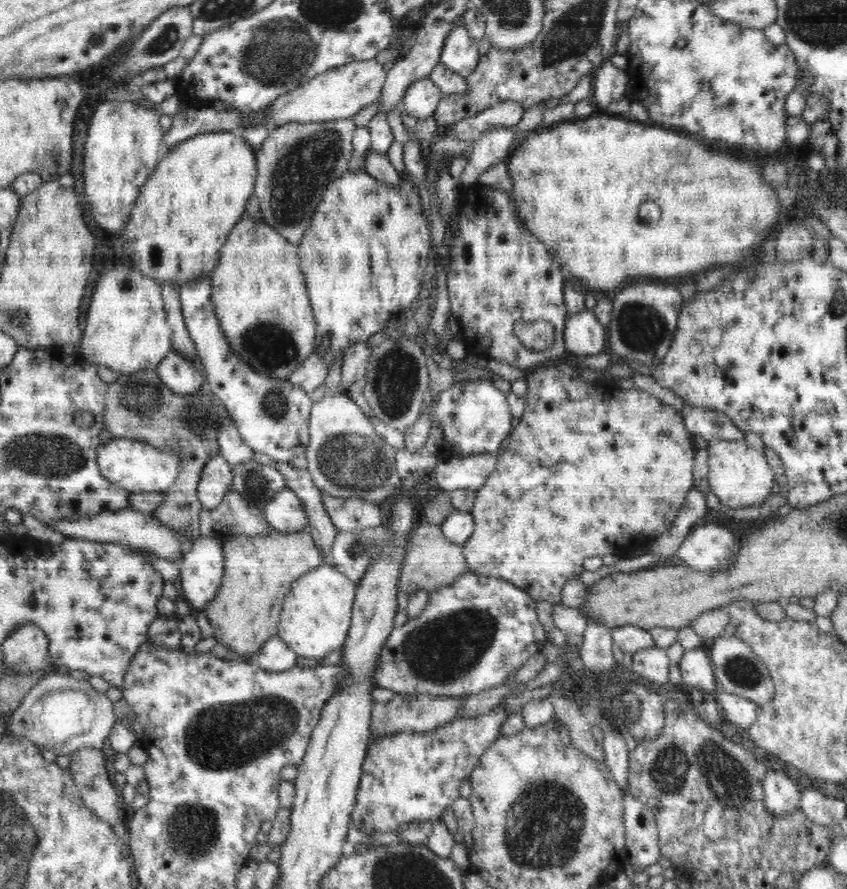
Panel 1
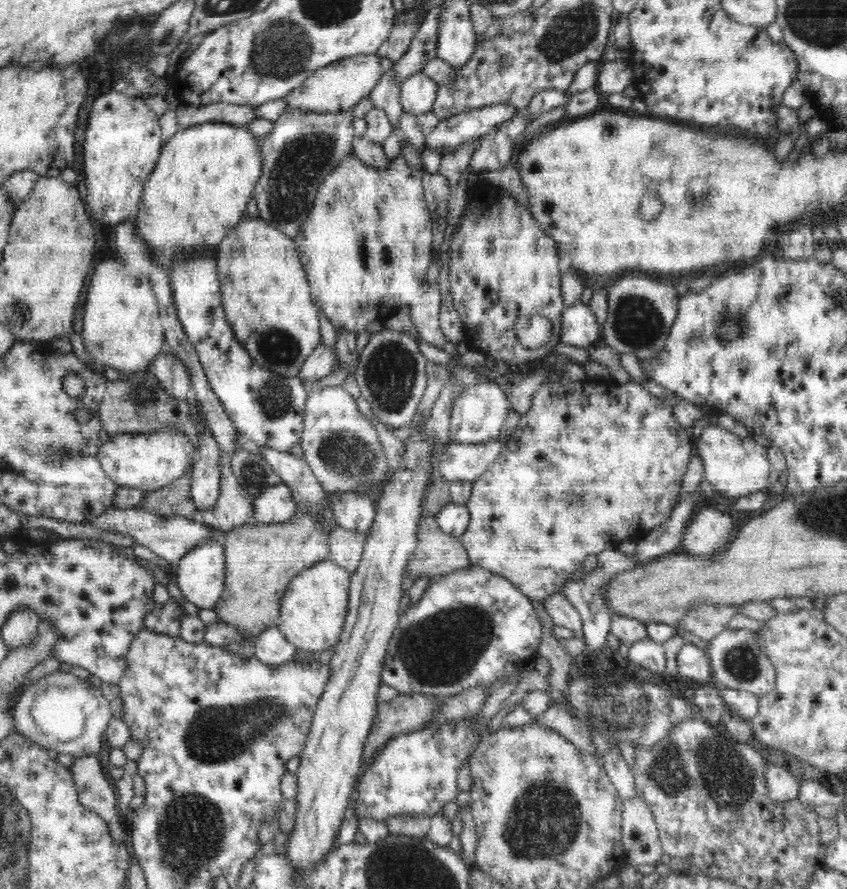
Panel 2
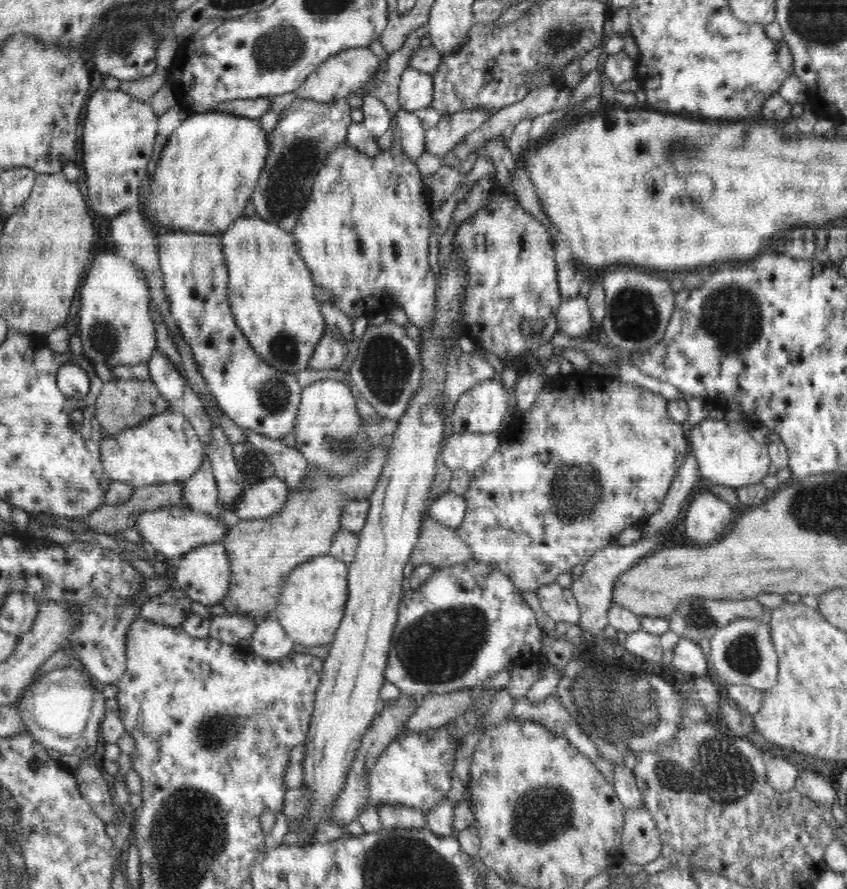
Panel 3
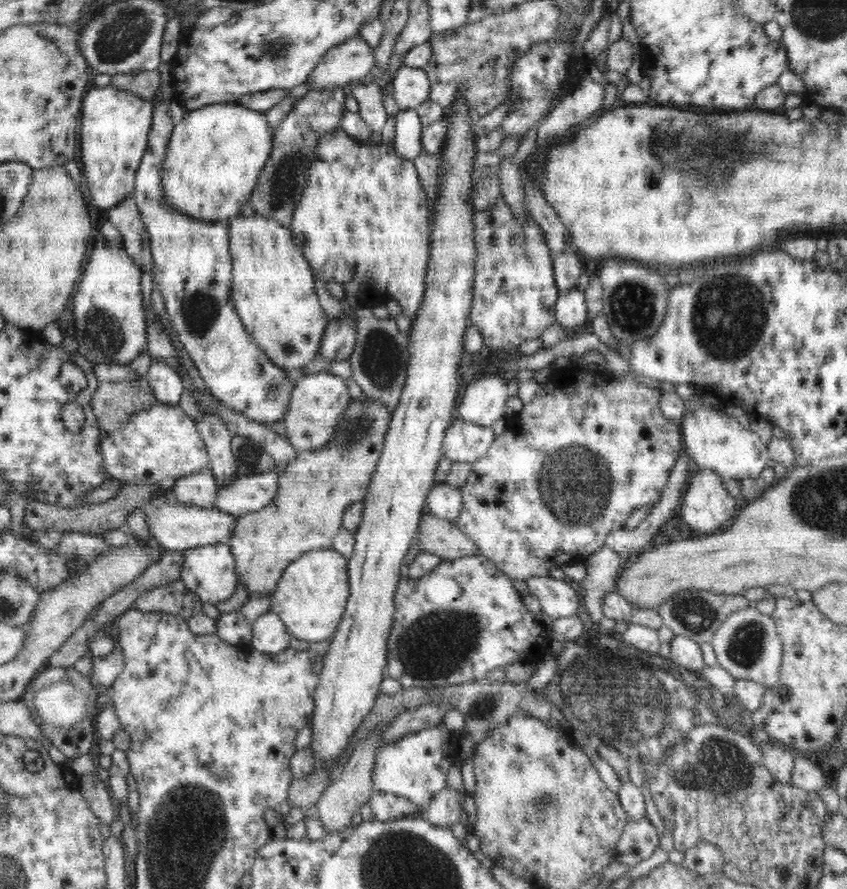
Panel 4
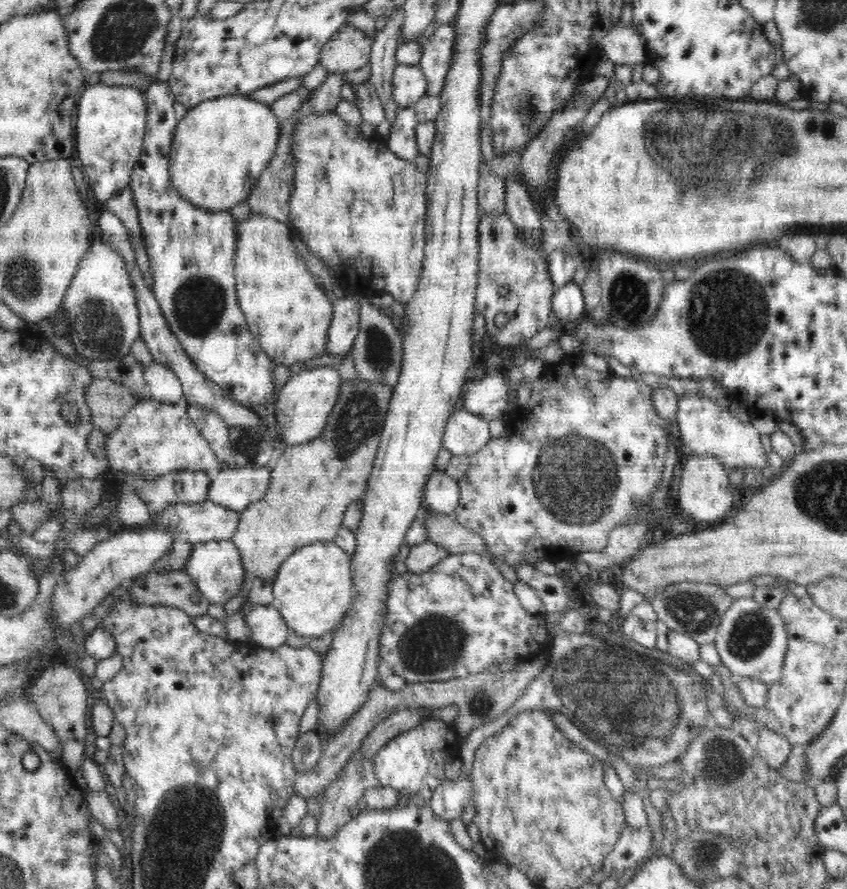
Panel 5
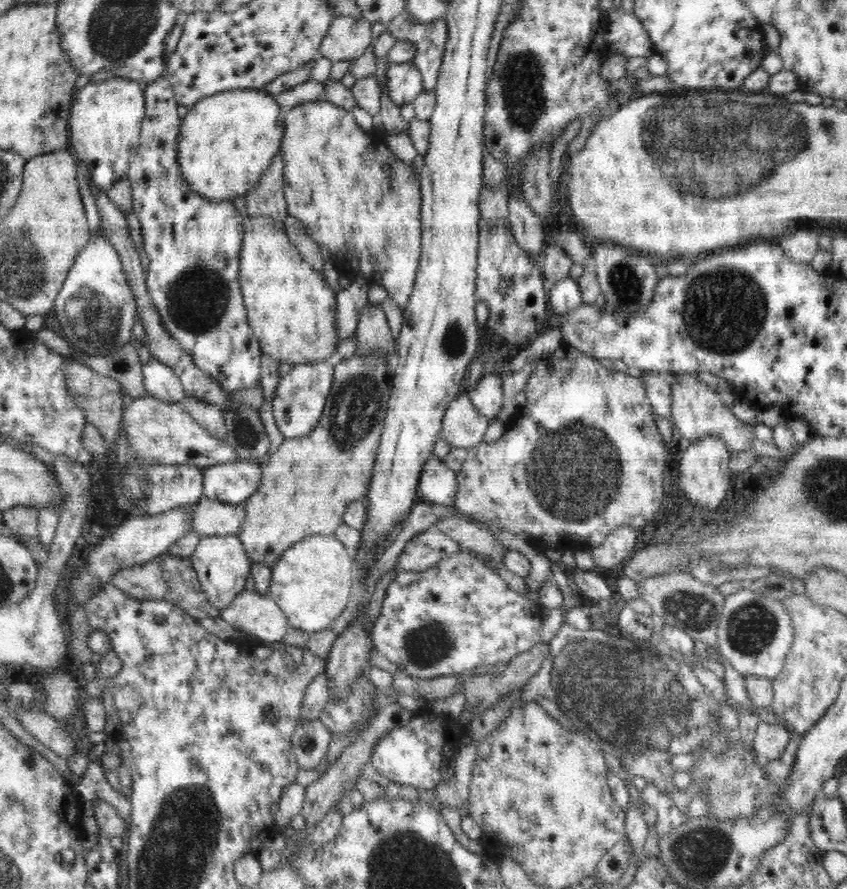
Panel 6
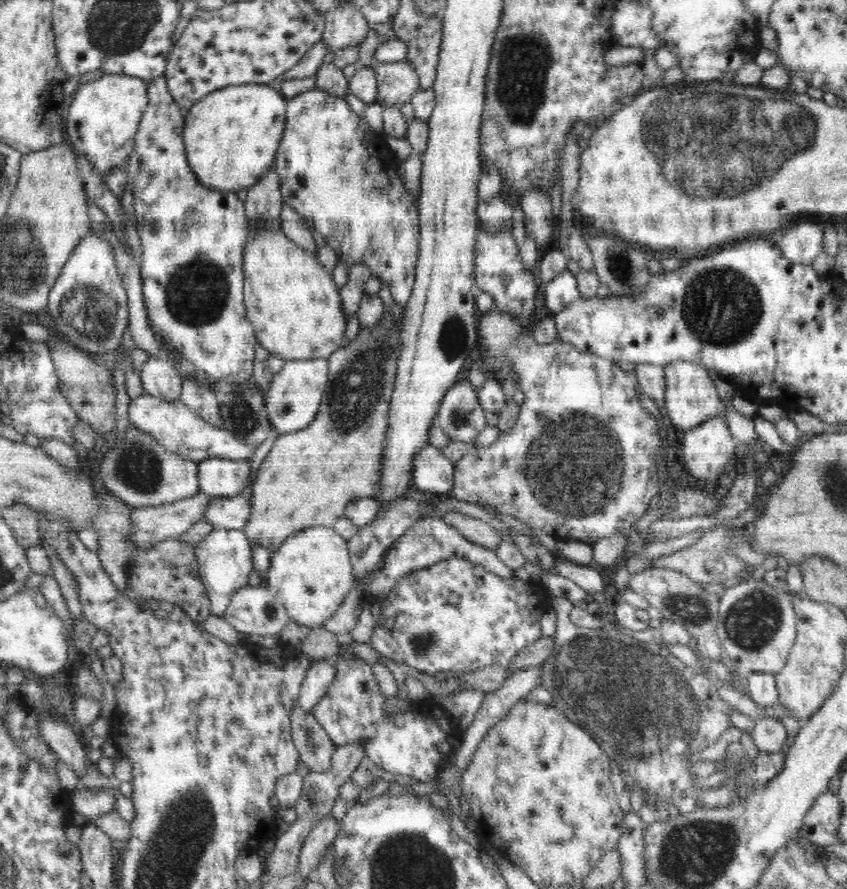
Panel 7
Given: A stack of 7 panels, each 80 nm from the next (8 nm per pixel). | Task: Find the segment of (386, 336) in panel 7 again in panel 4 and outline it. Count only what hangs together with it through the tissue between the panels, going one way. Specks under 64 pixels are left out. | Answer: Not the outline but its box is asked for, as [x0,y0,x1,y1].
[228,394,391,600]

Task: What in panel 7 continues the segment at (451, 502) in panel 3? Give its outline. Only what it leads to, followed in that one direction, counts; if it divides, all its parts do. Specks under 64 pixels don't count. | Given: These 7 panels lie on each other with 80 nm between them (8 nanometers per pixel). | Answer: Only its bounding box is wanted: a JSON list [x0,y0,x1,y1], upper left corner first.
[411,440,454,498]

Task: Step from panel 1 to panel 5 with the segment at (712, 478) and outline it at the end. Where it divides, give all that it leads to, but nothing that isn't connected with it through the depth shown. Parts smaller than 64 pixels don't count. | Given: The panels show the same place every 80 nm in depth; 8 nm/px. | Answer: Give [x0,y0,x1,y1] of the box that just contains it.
[674,394,768,470]

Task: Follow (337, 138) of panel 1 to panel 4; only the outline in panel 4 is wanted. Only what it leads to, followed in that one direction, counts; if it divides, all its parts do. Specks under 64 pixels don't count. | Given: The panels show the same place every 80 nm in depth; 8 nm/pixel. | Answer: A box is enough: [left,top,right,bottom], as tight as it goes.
[249,87,350,228]

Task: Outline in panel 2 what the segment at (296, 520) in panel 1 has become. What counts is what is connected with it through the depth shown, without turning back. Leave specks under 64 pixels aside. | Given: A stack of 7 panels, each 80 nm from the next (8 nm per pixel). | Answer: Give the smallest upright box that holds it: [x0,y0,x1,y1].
[253,484,297,524]

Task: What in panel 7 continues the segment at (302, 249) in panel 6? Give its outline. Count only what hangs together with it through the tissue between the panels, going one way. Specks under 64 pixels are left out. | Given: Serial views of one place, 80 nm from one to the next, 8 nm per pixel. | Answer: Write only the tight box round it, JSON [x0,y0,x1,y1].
[281,203,318,256]

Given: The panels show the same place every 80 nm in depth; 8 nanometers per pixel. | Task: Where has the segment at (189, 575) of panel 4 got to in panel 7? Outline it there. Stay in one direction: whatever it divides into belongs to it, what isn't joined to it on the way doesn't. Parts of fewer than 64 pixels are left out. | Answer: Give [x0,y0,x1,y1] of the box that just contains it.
[195,529,254,617]

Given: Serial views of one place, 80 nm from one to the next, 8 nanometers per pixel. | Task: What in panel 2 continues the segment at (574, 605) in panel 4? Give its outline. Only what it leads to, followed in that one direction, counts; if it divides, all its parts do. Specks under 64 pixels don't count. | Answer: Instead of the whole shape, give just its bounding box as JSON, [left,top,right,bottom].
[541,591,583,638]

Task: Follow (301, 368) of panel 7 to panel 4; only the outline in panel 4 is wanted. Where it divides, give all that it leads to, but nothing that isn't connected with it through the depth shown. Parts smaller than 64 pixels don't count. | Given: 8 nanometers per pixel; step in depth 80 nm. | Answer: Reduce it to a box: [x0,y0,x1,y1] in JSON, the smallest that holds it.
[283,371,350,451]

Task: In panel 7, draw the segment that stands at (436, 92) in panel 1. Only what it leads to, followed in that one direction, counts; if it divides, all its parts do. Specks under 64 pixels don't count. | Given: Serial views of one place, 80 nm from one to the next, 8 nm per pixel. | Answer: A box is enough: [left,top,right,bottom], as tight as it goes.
[374,61,421,107]

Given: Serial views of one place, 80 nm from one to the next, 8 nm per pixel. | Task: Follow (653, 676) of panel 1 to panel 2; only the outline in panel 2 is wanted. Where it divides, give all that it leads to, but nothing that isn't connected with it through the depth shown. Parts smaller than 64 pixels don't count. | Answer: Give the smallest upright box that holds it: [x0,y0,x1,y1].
[628,637,666,675]

